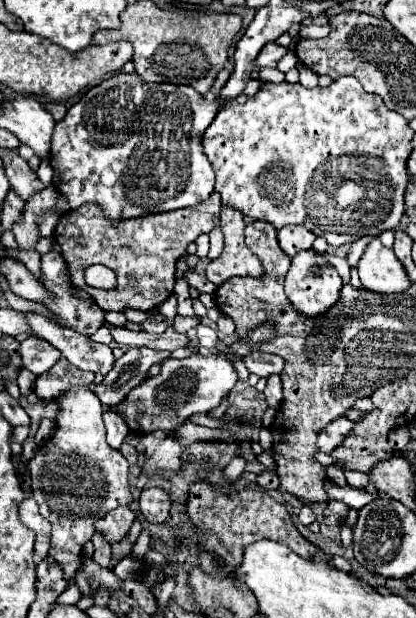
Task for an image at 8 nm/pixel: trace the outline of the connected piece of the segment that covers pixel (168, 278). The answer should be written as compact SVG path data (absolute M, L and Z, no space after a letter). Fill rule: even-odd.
M211 193L209 199L195 207L153 213L129 221L109 221L99 205L81 205L81 209L69 209L61 215L55 227L55 241L69 265L73 285L87 291L101 309L117 313L123 313L125 309L149 311L173 295L175 263L185 255L187 245L201 233L211 233L211 229L219 227L219 213L219 193ZM95 263L109 267L117 275L115 289L95 289L85 283L85 269Z

